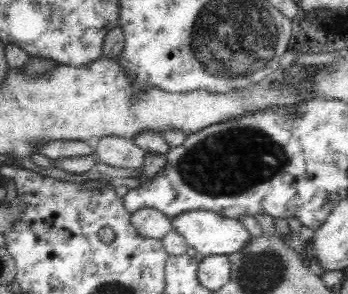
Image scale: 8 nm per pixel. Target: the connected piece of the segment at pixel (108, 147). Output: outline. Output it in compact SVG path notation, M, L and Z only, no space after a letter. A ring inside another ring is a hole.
M108 134L96 141L94 152L98 162L116 166L116 168L140 168L144 152L130 138Z

